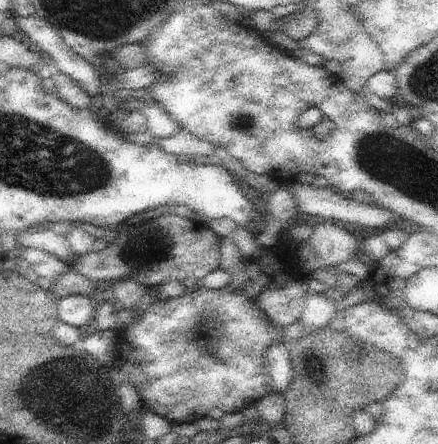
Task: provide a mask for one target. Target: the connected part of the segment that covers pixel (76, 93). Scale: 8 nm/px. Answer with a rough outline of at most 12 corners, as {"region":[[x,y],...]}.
{"region":[[53,61],[37,70],[55,92],[71,107],[87,109],[91,97]]}

